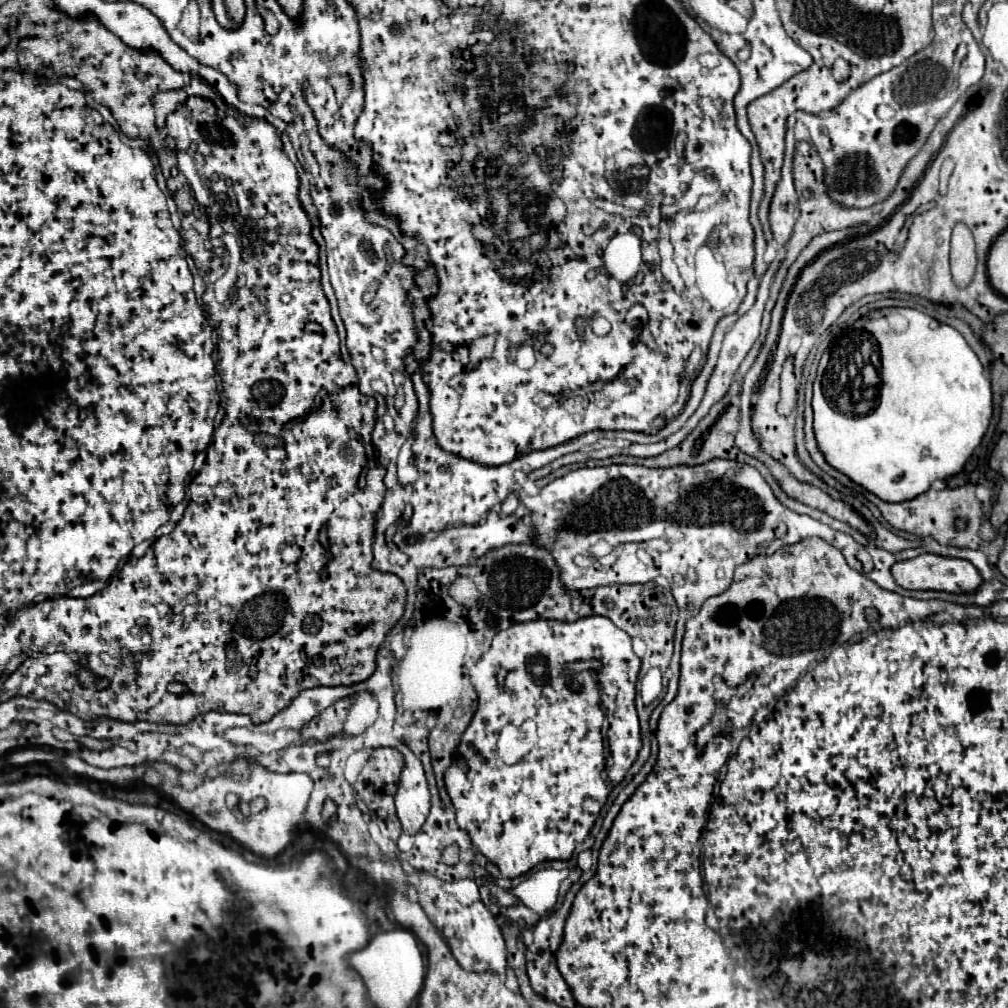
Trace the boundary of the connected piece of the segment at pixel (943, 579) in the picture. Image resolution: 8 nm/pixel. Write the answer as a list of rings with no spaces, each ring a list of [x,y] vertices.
[[[921,554],[917,558],[897,562],[891,568],[891,572],[893,572],[895,582],[907,590],[937,590],[937,592],[953,592],[953,594],[973,594],[983,584],[981,574],[971,562],[957,560],[957,558],[943,558],[935,554]]]

